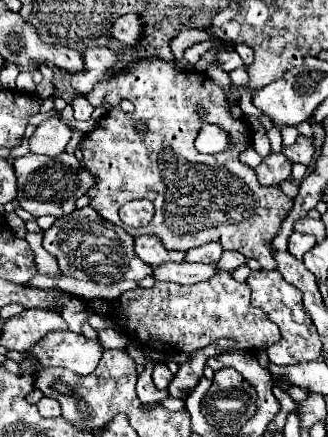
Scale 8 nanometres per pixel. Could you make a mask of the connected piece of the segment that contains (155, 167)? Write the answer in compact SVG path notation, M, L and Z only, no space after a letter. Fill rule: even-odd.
M145 57L123 69L111 79L103 79L105 85L103 91L109 93L107 101L111 105L111 111L107 111L95 125L91 133L87 133L81 141L81 151L85 157L85 169L97 177L97 185L87 191L89 205L107 221L113 225L121 225L129 235L157 235L163 239L165 247L187 251L211 241L221 243L223 249L239 251L245 257L253 255L263 269L273 271L277 269L277 261L271 255L271 241L281 229L281 223L293 209L293 199L283 195L279 187L263 187L255 171L243 165L237 157L241 151L245 151L251 143L251 131L249 125L243 119L233 119L229 115L229 103L223 95L223 89L215 85L207 75L203 73L189 73L193 69L181 69L173 61L165 61L159 57ZM127 99L135 103L133 113L121 111L119 103ZM197 107L203 107L207 111L205 117L199 117L195 113ZM137 121L143 121L147 131L137 131ZM203 123L213 123L229 133L231 147L215 153L215 155L203 155L195 149L195 137L201 131ZM131 199L155 199L155 217L147 227L129 227L119 219L119 207Z

